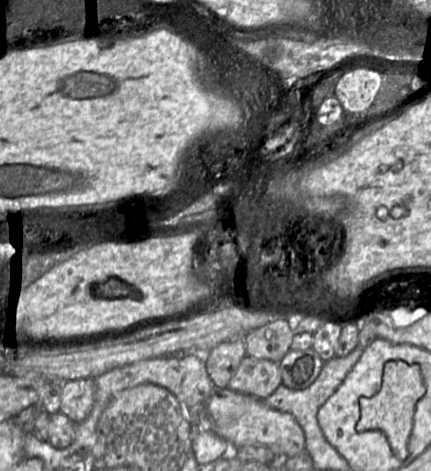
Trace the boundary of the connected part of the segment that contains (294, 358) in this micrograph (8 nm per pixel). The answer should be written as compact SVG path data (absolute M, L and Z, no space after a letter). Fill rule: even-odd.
M312 347L306 350L290 349L278 363L282 384L292 390L303 390L316 380L324 363Z

